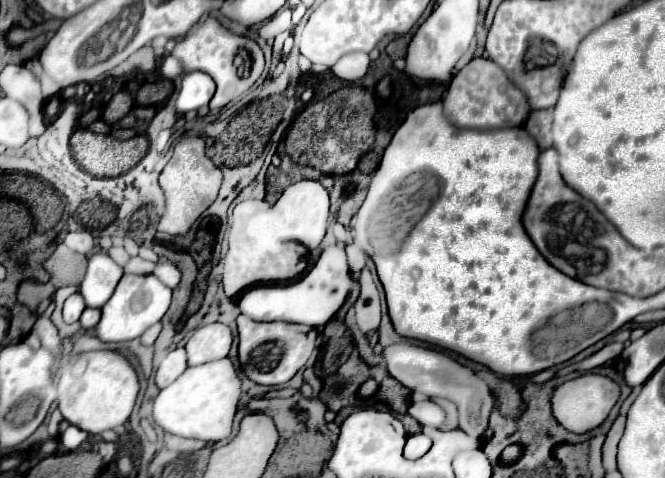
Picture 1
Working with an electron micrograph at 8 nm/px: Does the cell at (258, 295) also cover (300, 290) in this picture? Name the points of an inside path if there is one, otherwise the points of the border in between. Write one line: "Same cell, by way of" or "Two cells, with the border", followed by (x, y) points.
Same cell, by way of (279, 301)

